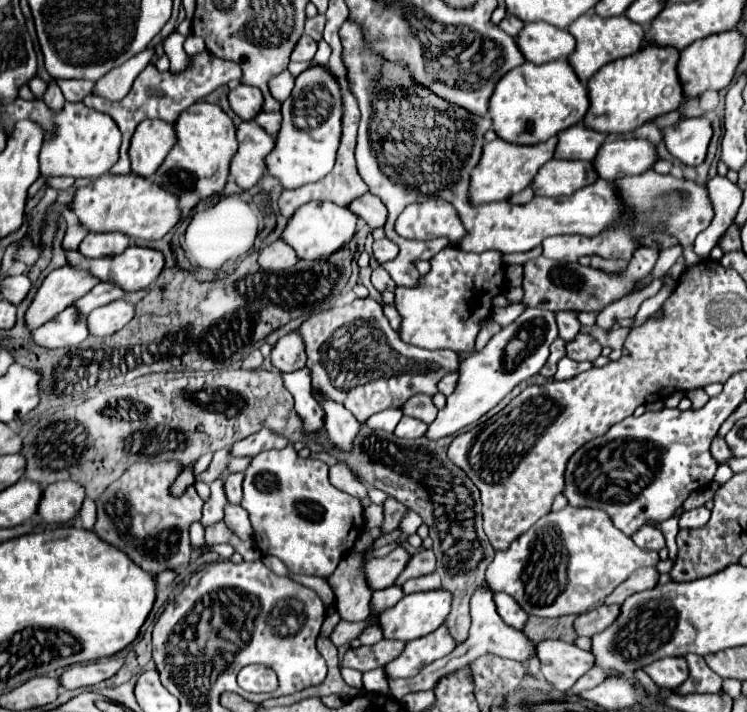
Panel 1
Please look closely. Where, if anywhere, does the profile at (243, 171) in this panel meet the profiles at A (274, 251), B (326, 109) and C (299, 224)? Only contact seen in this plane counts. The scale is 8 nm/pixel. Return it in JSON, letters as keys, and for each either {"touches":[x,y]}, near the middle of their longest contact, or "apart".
{"A":"apart","B":{"touches":[268,155]},"C":"apart"}

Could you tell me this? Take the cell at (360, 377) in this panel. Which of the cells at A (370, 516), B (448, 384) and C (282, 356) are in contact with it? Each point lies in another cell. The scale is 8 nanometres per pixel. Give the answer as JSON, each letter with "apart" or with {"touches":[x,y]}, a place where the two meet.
{"A":"apart","B":{"touches":[441,377]},"C":{"touches":[304,344]}}

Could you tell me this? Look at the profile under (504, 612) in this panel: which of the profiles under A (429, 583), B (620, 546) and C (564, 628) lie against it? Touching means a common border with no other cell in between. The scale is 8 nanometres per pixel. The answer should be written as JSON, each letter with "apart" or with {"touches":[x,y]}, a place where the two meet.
{"A":"apart","B":{"touches":[513,601]},"C":{"touches":[525,623]}}

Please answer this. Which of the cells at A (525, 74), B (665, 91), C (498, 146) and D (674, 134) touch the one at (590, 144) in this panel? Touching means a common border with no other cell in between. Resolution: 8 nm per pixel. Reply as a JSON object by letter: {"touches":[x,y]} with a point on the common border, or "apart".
{"A":{"touches":[568,127]},"B":{"touches":[595,130]},"C":{"touches":[556,146]},"D":"apart"}

